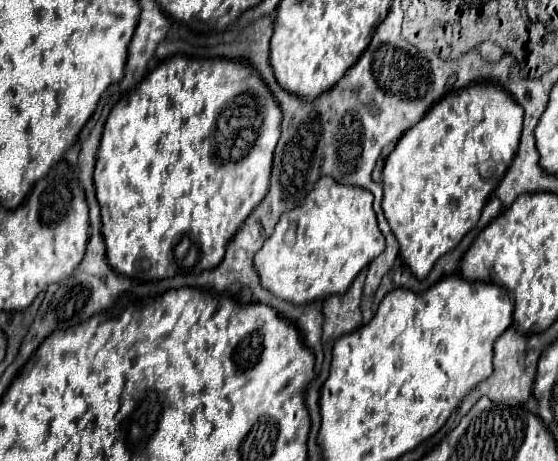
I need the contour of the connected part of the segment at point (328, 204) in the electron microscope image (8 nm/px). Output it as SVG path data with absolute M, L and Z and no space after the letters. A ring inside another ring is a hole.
M319 178L301 206L283 214L275 232L255 254L255 268L261 286L281 300L309 304L329 294L341 294L353 278L381 252L385 238L377 228L373 212L373 194L365 188L341 186L333 178ZM289 228L295 228L295 244L285 242Z

